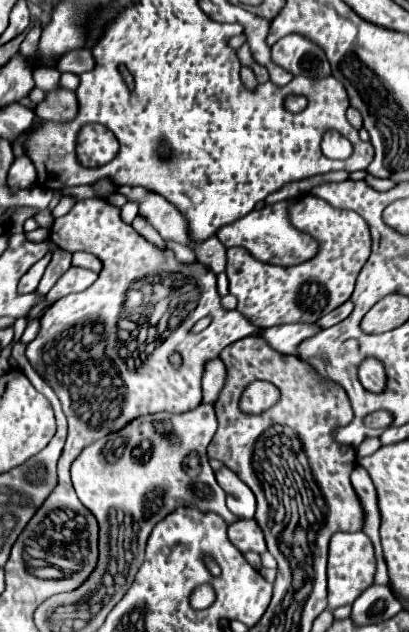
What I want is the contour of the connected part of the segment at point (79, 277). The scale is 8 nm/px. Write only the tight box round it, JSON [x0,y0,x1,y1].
[47,267,97,303]

